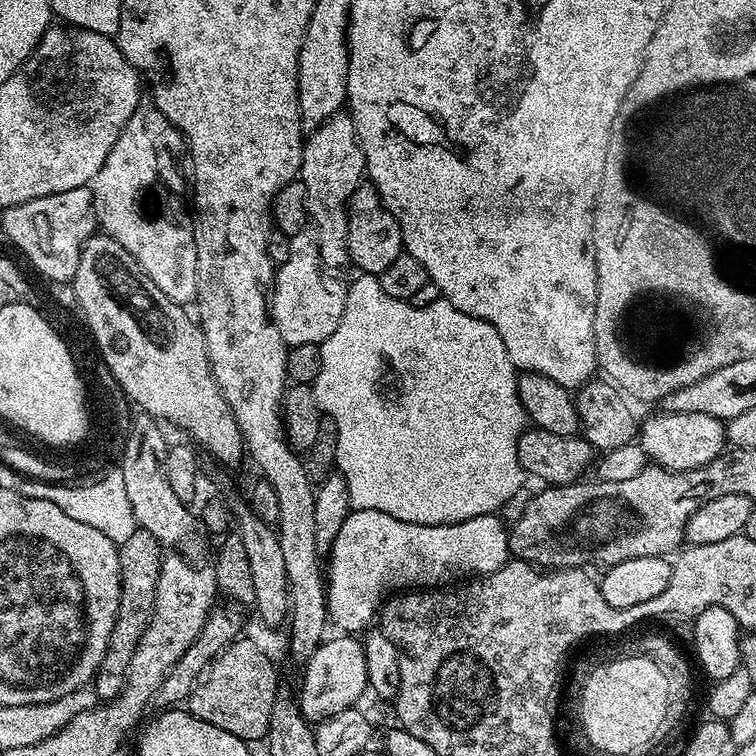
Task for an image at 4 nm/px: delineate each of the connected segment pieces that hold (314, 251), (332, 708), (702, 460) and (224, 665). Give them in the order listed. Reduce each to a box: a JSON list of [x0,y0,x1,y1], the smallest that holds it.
[[272,227,348,346],[298,634,369,722],[638,411,726,472],[186,638,282,742]]

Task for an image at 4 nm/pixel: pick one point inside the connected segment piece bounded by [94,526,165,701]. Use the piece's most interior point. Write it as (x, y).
(141, 556)

